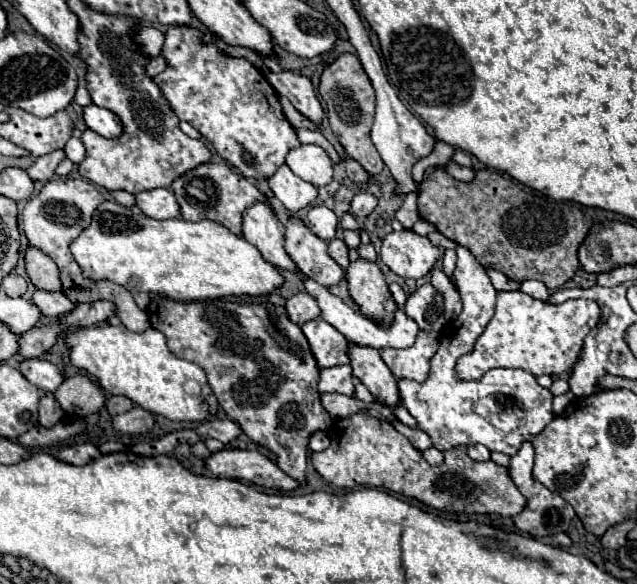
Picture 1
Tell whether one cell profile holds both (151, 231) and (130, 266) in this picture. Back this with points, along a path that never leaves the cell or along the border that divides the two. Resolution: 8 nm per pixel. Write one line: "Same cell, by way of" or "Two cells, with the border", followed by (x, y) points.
Same cell, by way of (129, 245)

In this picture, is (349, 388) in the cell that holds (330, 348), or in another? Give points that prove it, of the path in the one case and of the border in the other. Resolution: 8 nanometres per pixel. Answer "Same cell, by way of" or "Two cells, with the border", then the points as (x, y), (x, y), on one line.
Two cells, with the border (320, 370), (328, 369), (329, 367), (336, 367), (337, 365), (348, 364)

